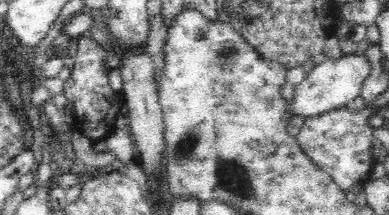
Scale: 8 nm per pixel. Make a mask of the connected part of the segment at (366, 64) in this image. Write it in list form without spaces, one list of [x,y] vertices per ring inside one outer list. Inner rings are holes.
[[[362,52],[343,54],[340,58],[326,59],[306,73],[302,82],[294,88],[294,97],[289,102],[289,110],[293,115],[308,117],[322,115],[340,108],[345,108],[358,96],[362,86],[372,72],[372,61]]]

